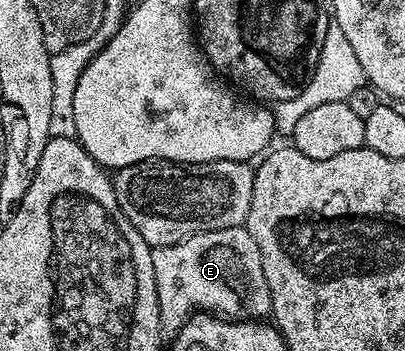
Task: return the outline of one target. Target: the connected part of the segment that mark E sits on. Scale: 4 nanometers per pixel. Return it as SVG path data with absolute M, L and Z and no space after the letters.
M246 225L210 230L189 236L177 244L157 246L151 251L153 276L157 288L159 324L162 333L174 335L196 312L206 312L228 320L263 320L271 313L271 293L261 264L261 248L249 236Z

